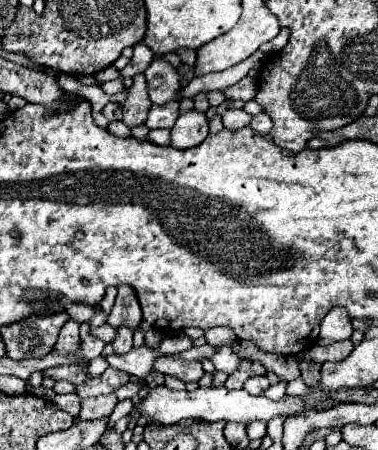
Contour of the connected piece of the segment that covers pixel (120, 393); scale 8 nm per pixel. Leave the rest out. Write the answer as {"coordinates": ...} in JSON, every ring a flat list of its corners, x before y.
{"coordinates":[[145,380,143,382,127,382,125,386,121,386,115,394,117,394,117,398,119,400,127,400,127,398,133,398,135,394,139,394,139,390,141,390,141,386,143,384,147,384]]}

